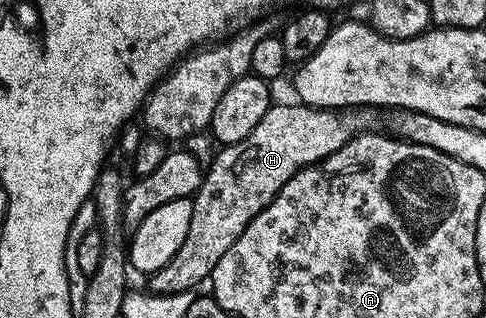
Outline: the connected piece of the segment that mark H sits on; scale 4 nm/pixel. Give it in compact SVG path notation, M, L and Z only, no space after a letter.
M300 101L293 103L274 102L263 113L263 121L251 129L243 141L225 145L214 154L207 170L204 172L201 187L192 196L193 212L191 229L179 253L171 257L163 269L148 276L148 290L155 294L177 294L199 288L201 282L213 274L215 265L239 241L243 229L304 167L326 159L343 145L353 140L354 135L372 132L377 123L378 112L372 107L356 109L322 109L307 107Z

